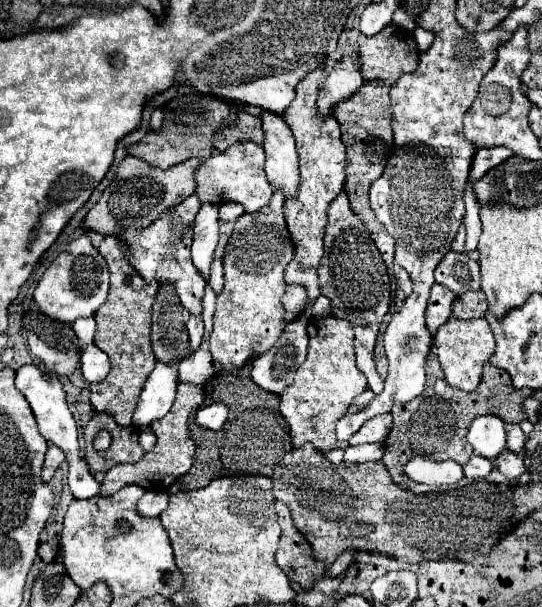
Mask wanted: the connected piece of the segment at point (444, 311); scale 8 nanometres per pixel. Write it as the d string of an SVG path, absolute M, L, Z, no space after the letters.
M434 283L432 291L430 291L430 301L426 307L426 327L432 335L432 341L436 337L436 331L440 325L444 325L450 317L452 317L452 305L456 301L456 295L444 287Z

